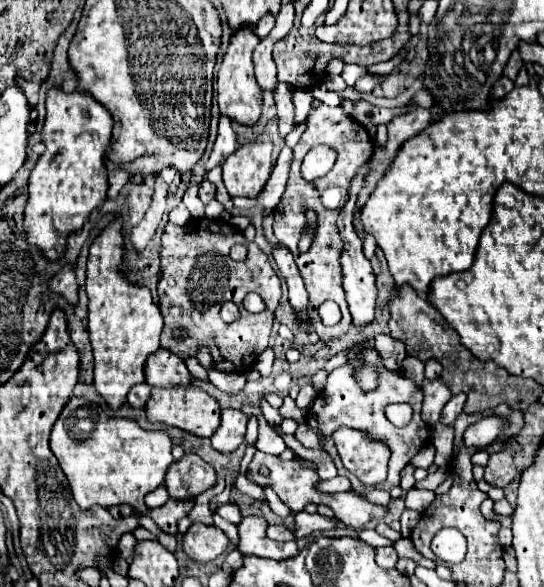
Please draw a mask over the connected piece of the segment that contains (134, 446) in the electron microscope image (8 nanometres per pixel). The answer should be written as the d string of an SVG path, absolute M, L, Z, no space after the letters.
M71 399L67 407L61 411L57 423L51 431L51 451L55 453L73 493L73 499L81 509L89 509L93 505L113 507L113 505L131 505L133 509L150 511L145 507L143 497L165 483L165 473L175 461L171 455L171 439L165 431L145 431L131 419L115 419L107 417L105 411L97 405L89 405L83 399Z

